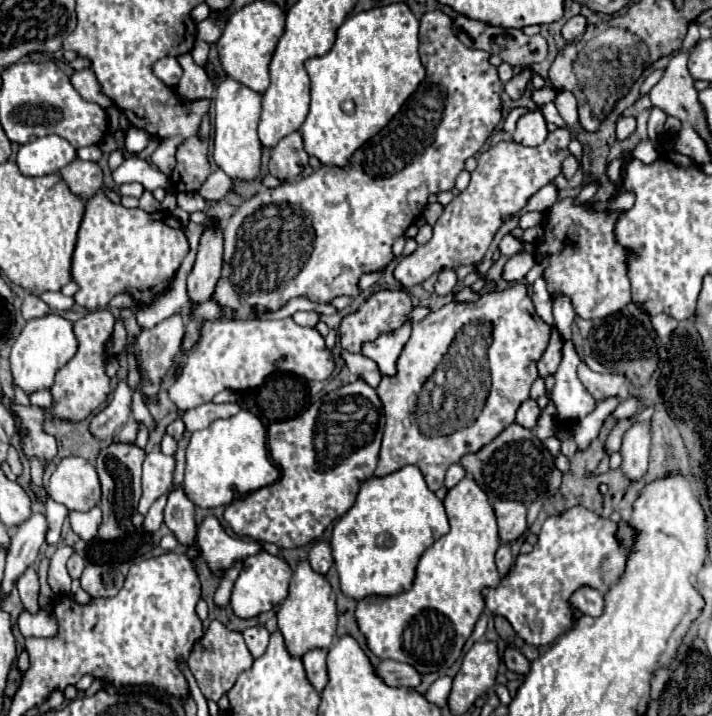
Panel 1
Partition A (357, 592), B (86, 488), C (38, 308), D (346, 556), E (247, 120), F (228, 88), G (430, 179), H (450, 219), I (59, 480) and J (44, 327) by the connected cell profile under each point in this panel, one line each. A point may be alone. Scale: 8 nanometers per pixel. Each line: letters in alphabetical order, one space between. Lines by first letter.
A D
B I
C
E F
G
H
J

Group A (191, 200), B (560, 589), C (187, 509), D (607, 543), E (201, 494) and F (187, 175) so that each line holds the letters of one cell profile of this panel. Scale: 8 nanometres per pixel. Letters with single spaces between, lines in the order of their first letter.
A
B D
C
E
F

